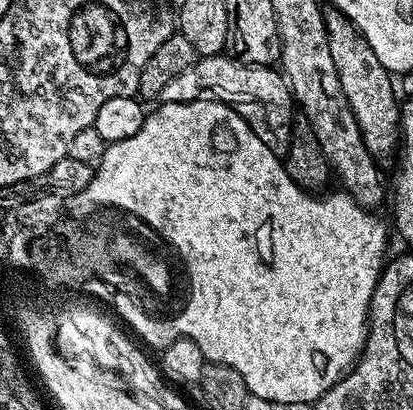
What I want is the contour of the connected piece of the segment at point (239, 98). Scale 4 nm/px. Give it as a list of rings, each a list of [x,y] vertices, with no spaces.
[[[226,53],[208,55],[199,58],[188,69],[184,69],[184,73],[180,73],[180,77],[176,77],[165,87],[160,99],[163,103],[187,103],[193,99],[203,98],[204,93],[209,98],[217,99],[219,103],[227,103],[237,115],[244,117],[244,121],[252,129],[252,133],[256,133],[256,137],[260,137],[260,141],[264,141],[264,145],[268,145],[268,149],[282,153],[290,146],[290,132],[296,118],[296,104],[290,93],[290,84],[273,66],[255,67],[248,63],[240,63]]]

